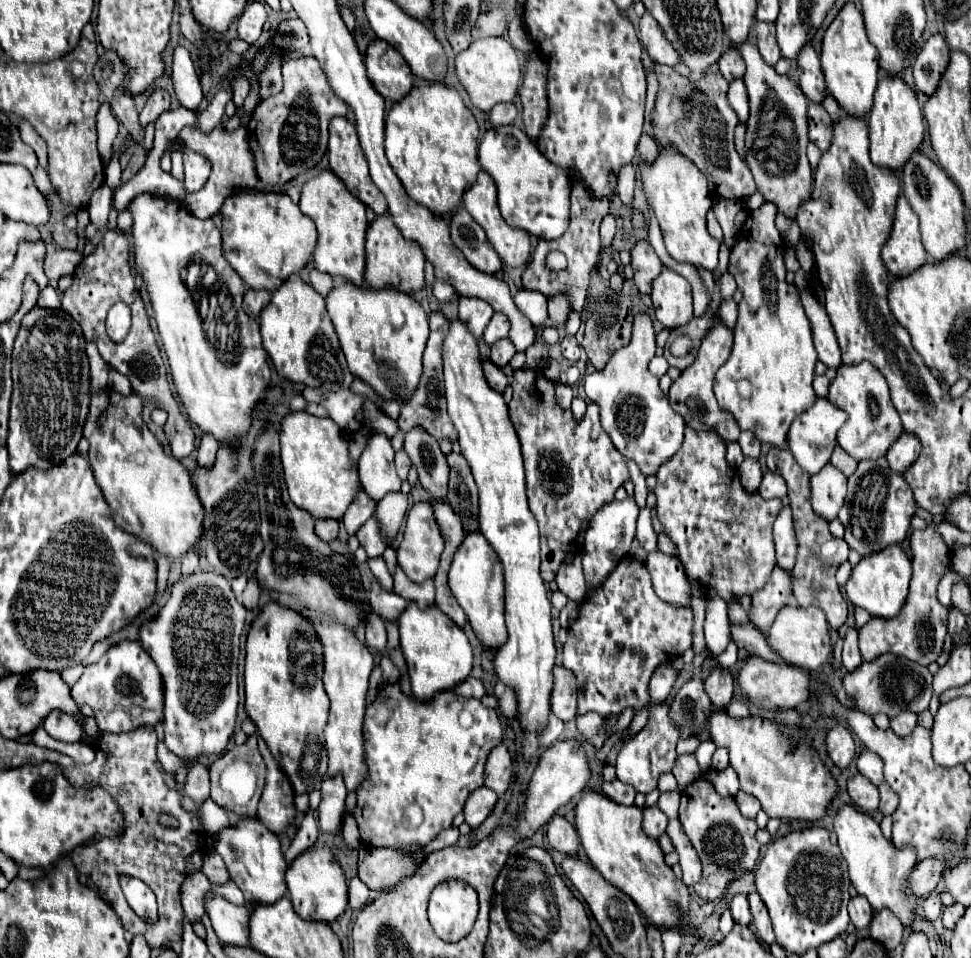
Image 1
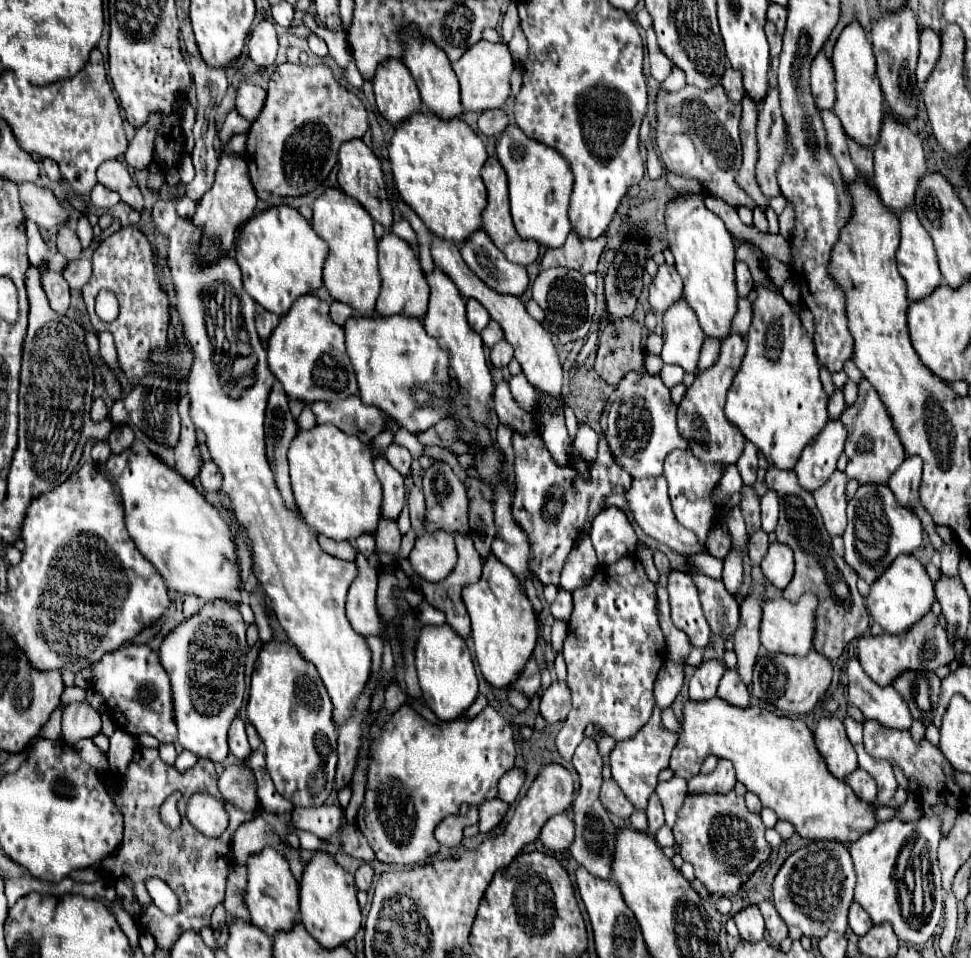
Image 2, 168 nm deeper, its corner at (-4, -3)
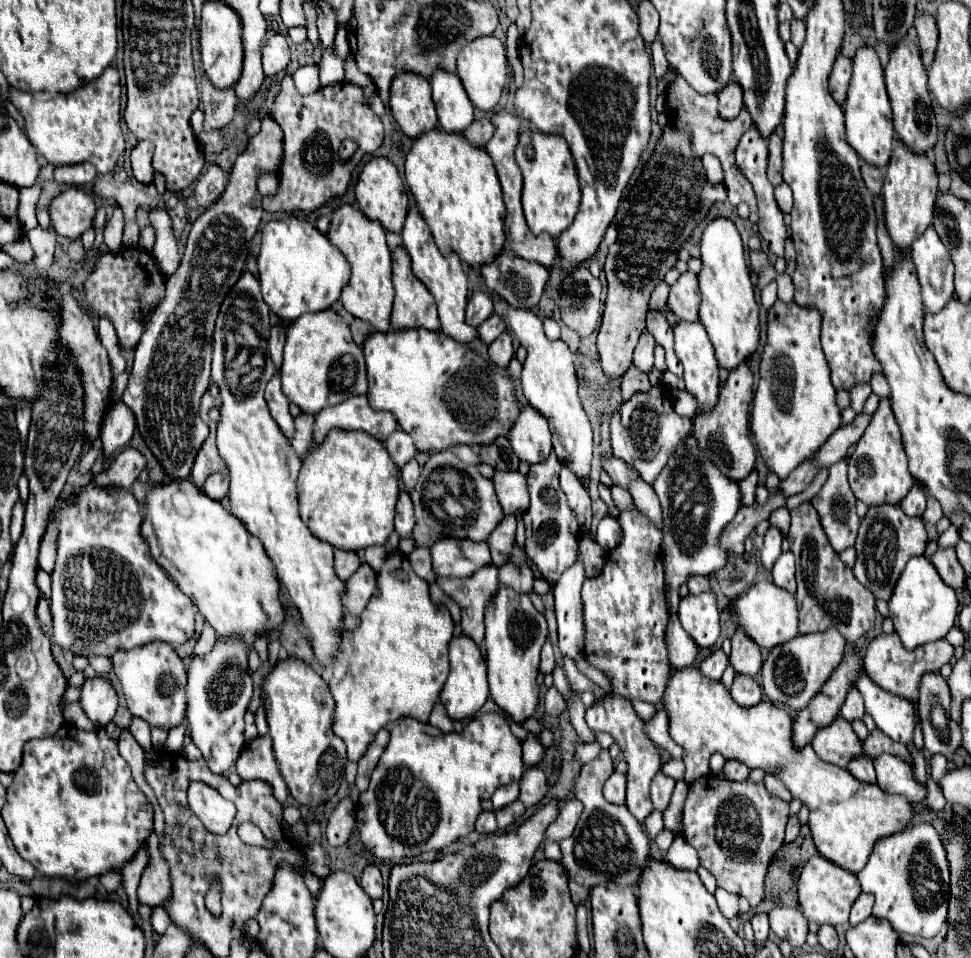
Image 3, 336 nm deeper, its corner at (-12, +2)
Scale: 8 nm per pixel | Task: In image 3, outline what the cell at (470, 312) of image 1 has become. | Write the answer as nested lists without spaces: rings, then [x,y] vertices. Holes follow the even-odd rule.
[[[473,292],[473,296],[467,302],[467,324],[477,328],[481,322],[485,322],[493,314],[493,300],[487,292]]]

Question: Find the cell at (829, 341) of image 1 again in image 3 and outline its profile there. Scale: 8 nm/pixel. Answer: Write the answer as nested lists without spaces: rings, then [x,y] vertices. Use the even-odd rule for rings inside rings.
[[[875,374],[875,376],[871,378],[871,388],[873,388],[875,394],[879,394],[879,396],[883,396],[883,398],[889,398],[889,394],[891,394],[889,384],[887,384],[887,380],[885,380],[883,374],[879,374],[879,376]]]

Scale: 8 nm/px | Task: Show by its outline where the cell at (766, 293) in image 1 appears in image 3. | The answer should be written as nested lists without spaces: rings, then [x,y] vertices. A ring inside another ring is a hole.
[[[781,300],[767,314],[767,344],[761,360],[761,380],[753,398],[751,434],[767,464],[779,478],[785,478],[805,460],[813,460],[815,450],[841,426],[841,410],[835,404],[835,388],[829,378],[829,366],[819,342],[819,312],[809,312],[797,304],[783,304]]]

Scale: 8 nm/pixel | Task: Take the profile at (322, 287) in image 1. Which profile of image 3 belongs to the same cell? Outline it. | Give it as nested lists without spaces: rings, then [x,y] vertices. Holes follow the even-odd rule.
[[[353,320],[353,324],[351,324],[351,332],[353,332],[353,340],[357,342],[357,344],[361,344],[363,346],[363,342],[367,340],[367,336],[371,334],[371,330],[369,330],[371,326],[367,324],[367,322],[363,322],[363,320]]]

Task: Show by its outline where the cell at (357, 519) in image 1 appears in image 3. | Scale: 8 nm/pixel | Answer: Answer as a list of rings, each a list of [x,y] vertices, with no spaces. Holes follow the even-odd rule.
[[[371,546],[371,548],[367,548],[365,552],[365,562],[375,570],[375,574],[379,572],[379,568],[381,568],[381,564],[383,564],[383,560],[385,560],[385,550],[383,550],[383,546]]]

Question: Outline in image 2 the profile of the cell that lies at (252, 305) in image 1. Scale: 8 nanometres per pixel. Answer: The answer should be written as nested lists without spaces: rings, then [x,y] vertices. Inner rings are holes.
[[[261,309],[255,317],[255,327],[257,327],[257,333],[261,339],[267,339],[271,335],[271,331],[277,327],[279,323],[279,317],[275,313],[267,313],[265,309]]]

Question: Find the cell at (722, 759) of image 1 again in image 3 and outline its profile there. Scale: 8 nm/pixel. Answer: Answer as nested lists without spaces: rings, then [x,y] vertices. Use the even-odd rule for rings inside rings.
[[[727,760],[725,762],[725,768],[717,774],[717,776],[723,776],[725,780],[733,780],[733,782],[743,782],[749,778],[749,768],[747,764],[739,762],[739,760]]]

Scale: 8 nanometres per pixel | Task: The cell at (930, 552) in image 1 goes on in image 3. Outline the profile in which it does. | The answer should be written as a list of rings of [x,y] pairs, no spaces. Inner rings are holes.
[[[893,632],[893,634],[881,634],[881,636],[871,640],[871,644],[869,644],[867,652],[865,652],[865,672],[867,672],[867,676],[871,676],[871,680],[875,684],[885,688],[887,692],[899,694],[899,696],[911,700],[913,704],[917,704],[923,674],[939,672],[945,664],[951,662],[951,658],[953,658],[953,646],[947,640],[929,642],[925,646],[919,646],[919,648],[909,652],[901,644],[899,636]]]

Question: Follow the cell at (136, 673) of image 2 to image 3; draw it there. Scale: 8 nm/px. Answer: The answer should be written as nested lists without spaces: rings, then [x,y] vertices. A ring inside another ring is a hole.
[[[151,642],[143,648],[133,648],[131,652],[117,652],[111,660],[115,676],[119,678],[123,694],[127,698],[129,712],[133,716],[145,720],[149,726],[157,726],[163,730],[171,730],[185,718],[187,670],[171,644]]]

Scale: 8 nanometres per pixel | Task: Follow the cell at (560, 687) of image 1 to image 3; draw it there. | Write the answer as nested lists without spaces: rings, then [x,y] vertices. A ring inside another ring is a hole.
[[[553,686],[545,694],[545,714],[549,714],[549,716],[561,716],[563,712],[565,712],[565,700],[557,692],[557,688]]]

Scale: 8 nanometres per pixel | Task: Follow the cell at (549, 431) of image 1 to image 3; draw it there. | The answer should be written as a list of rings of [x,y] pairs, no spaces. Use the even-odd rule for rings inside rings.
[[[551,454],[545,462],[531,466],[527,486],[531,494],[531,506],[525,514],[527,522],[525,552],[529,560],[537,566],[539,574],[551,584],[555,584],[563,570],[567,570],[577,558],[577,530],[579,530],[575,514],[571,514],[567,498],[559,488],[559,462],[555,454]]]

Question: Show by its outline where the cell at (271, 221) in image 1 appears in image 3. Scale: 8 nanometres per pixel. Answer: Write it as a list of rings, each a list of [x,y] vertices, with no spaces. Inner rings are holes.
[[[291,216],[281,222],[269,222],[261,234],[259,282],[263,300],[285,322],[297,320],[305,312],[331,308],[349,282],[349,264],[345,256],[311,222]]]

